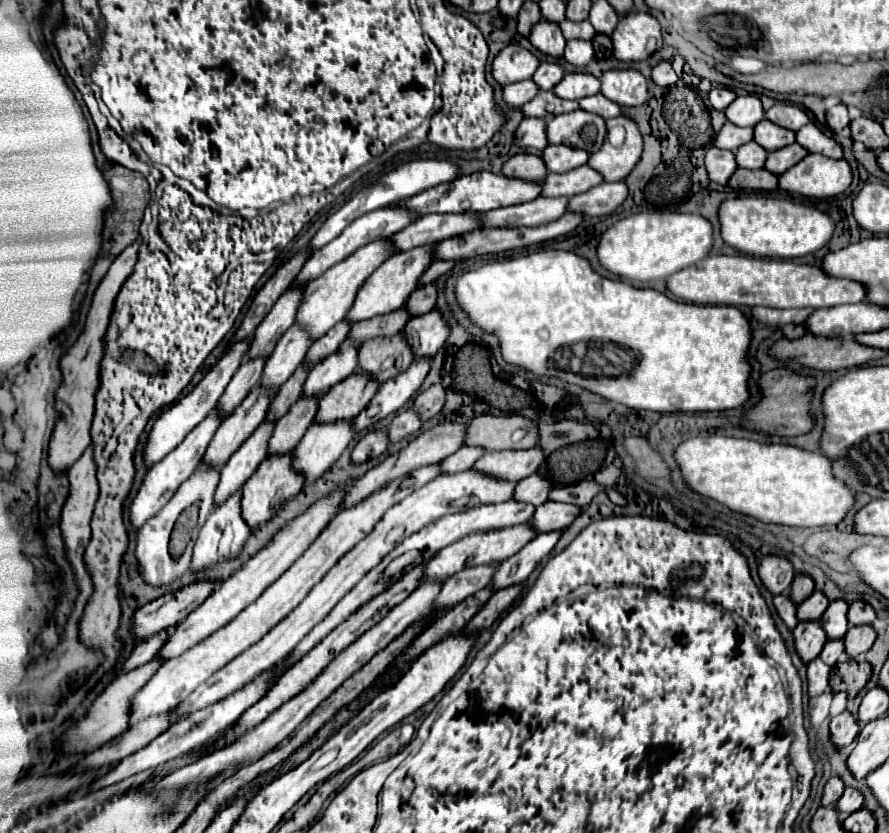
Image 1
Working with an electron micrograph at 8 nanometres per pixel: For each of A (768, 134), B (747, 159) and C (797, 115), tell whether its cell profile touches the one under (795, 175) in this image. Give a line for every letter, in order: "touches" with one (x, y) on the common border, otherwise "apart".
A: apart
B: apart
C: apart

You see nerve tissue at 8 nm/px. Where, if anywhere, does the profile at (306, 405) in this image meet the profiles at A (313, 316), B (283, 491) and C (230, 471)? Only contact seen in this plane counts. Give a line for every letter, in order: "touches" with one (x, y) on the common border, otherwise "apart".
A: apart
B: touches (281, 453)
C: touches (271, 437)

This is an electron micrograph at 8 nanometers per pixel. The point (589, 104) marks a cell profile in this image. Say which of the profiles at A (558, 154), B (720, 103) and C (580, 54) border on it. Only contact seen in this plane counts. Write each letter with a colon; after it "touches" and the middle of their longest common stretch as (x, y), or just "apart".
A: apart
B: apart
C: apart

